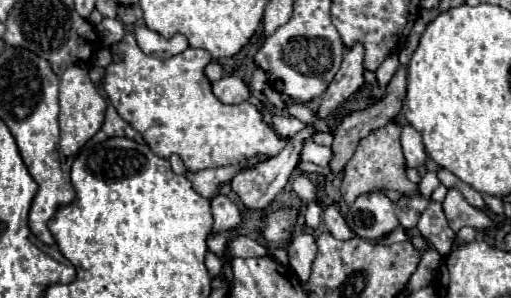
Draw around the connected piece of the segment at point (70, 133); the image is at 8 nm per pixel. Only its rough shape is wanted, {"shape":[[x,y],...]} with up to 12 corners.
{"shape":[[71,66],[59,84],[63,156],[103,124],[105,100],[87,70]]}

